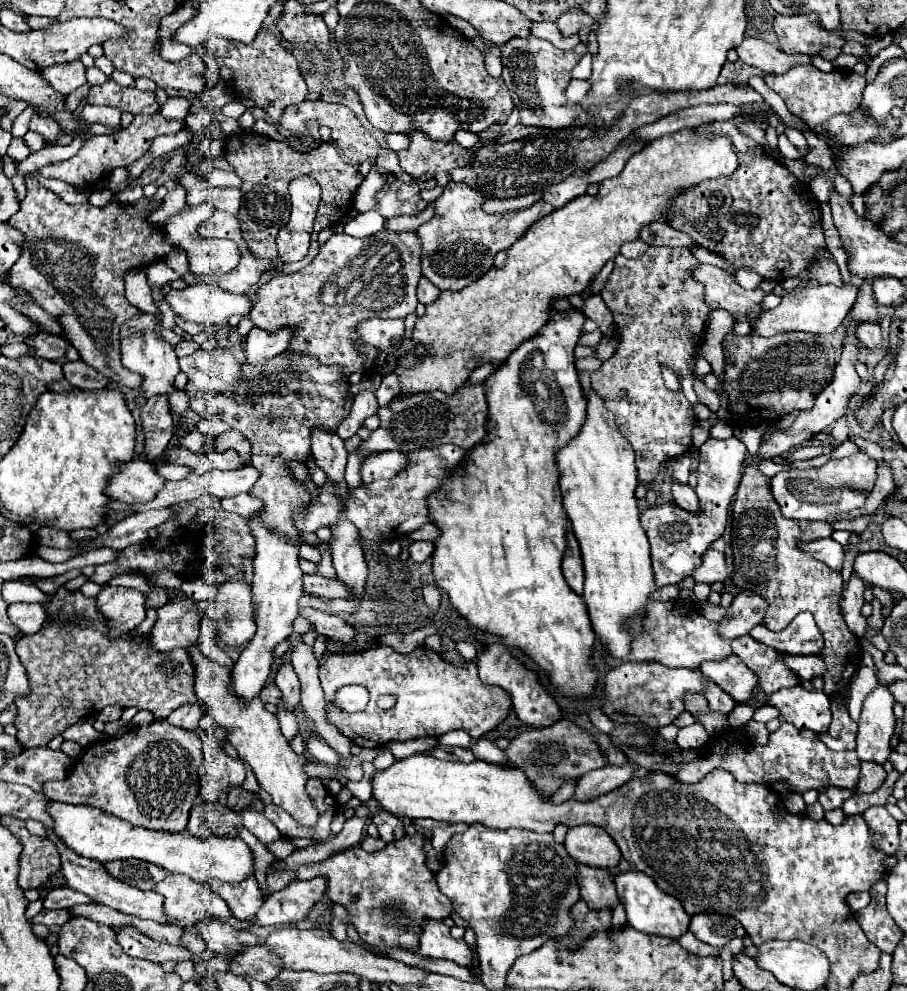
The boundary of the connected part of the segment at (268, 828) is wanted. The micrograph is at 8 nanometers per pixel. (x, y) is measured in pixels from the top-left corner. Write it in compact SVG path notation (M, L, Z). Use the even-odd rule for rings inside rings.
M255 798L255 800L251 802L251 806L249 806L247 810L243 810L241 814L243 814L243 826L245 826L249 832L253 832L253 834L267 846L267 844L271 844L273 840L279 840L281 834L279 834L279 830L261 814L261 810L263 810L263 802L261 802L259 798Z

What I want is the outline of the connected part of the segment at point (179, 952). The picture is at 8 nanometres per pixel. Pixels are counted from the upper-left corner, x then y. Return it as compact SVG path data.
M129 926L117 928L115 932L117 932L117 940L123 946L123 950L133 958L145 958L145 960L153 960L159 964L163 964L165 960L173 960L173 962L185 962L185 960L195 962L197 960L197 956L191 954L187 948L155 942Z

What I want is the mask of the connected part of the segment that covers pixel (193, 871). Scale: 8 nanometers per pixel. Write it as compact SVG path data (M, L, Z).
M49 802L49 814L55 820L55 836L59 836L77 854L103 864L111 860L139 858L153 862L165 868L167 872L185 874L195 882L223 880L229 884L239 884L247 876L255 874L253 852L241 838L195 838L187 834L187 830L185 834L167 834L159 830L137 828L129 822L123 822L121 818L115 818L91 806L73 806L63 802Z

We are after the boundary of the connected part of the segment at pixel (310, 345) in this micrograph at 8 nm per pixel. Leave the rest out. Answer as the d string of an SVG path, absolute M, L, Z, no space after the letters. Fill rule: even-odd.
M381 230L367 238L353 238L347 234L333 234L321 248L315 260L295 274L273 274L273 278L259 290L249 318L255 326L263 330L279 330L291 326L295 338L291 340L291 350L315 356L323 364L339 364L347 376L353 372L367 372L375 368L377 348L363 344L365 356L359 356L351 340L359 340L355 328L367 318L405 318L417 308L417 282L421 278L421 242L417 232L391 232Z

